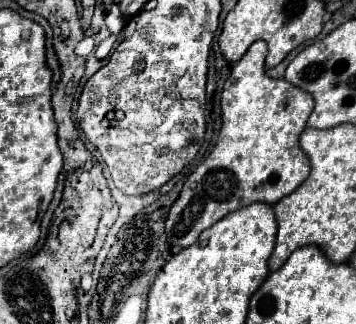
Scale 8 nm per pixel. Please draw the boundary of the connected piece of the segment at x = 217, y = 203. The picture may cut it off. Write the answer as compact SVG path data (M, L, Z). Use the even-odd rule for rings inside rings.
M256 40L248 48L248 52L234 64L222 92L222 130L218 134L218 142L212 154L190 174L178 200L170 208L166 220L166 234L170 246L186 248L194 244L202 230L210 228L226 214L252 202L276 204L308 178L310 160L300 148L300 134L306 128L306 120L310 118L310 112L314 108L314 96L310 96L310 92L302 92L302 88L294 88L286 80L270 78L266 74L266 54L268 44L264 40Z

